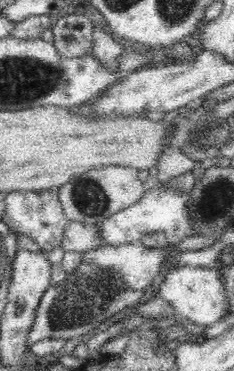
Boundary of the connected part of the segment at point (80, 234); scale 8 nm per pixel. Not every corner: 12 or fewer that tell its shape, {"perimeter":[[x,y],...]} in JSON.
{"perimeter":[[70,221],[60,246],[85,254],[103,248],[97,225]]}

